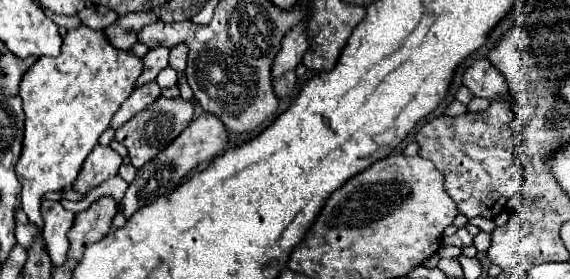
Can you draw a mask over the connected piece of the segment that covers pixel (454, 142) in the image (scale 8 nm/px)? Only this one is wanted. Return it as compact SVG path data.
M512 97L508 103L494 101L482 113L464 113L460 117L440 115L428 121L416 135L420 157L432 161L446 177L446 191L468 219L498 217L508 199L514 197L524 181L522 167L516 163L516 133L510 129Z

